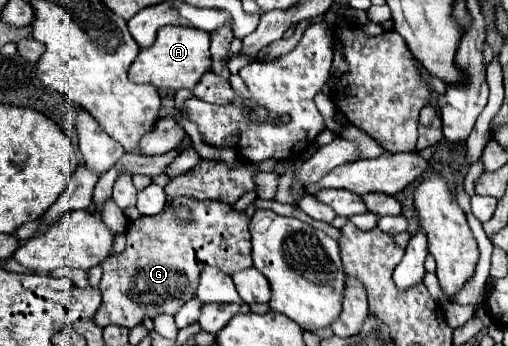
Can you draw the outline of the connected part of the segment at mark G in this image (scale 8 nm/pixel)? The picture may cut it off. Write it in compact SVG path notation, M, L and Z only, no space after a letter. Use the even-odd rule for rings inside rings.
M175 197L159 215L143 215L131 221L127 227L125 251L107 257L101 263L103 277L99 289L103 293L103 303L95 315L95 323L99 327L119 325L131 329L145 317L153 319L159 313L175 315L179 307L193 299L199 273L205 265L221 267L229 275L253 265L249 219L245 213L219 201ZM181 205L195 209L191 225L179 225L175 219L175 207Z

